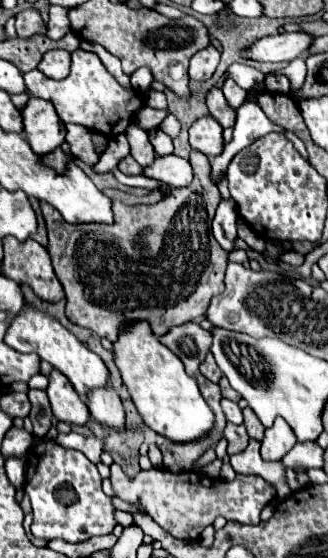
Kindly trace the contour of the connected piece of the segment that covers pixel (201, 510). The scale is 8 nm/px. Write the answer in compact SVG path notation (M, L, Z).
M119 464L111 466L111 484L121 500L141 502L147 508L147 514L173 538L179 540L197 540L205 526L213 524L217 516L225 520L235 520L239 524L259 524L259 514L265 504L273 500L277 494L275 486L267 484L259 476L243 476L237 474L233 482L227 480L209 480L203 474L195 472L179 472L173 474L165 468L151 468L147 472L139 472L135 478L127 478Z

